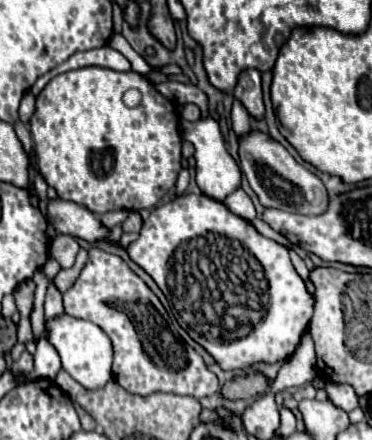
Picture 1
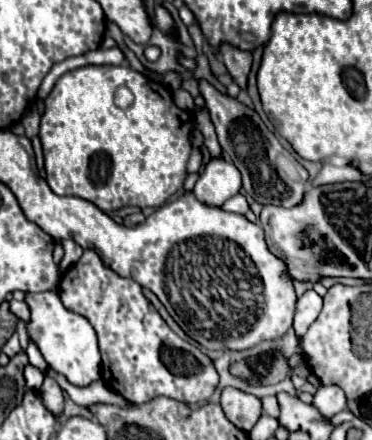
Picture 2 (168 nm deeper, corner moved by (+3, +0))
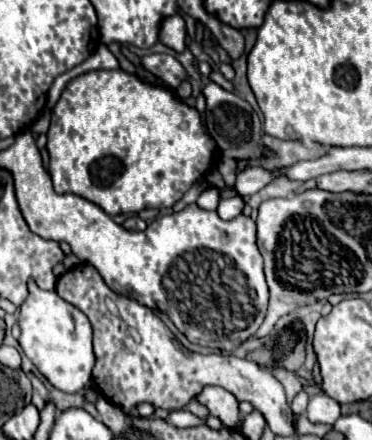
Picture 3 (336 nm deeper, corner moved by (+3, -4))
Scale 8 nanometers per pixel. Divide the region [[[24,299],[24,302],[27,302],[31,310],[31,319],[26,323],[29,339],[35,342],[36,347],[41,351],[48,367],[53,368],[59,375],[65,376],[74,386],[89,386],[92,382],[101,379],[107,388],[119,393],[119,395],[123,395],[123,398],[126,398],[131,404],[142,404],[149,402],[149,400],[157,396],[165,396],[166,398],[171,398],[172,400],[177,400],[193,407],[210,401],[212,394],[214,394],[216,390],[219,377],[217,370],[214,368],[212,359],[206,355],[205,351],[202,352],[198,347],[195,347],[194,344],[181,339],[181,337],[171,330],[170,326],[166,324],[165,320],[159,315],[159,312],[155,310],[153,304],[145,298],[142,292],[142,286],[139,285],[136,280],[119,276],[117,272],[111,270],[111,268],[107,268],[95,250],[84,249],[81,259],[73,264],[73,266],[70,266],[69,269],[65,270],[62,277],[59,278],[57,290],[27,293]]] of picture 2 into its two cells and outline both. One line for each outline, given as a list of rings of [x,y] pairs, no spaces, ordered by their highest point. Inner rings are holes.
[[[84,249],[81,259],[59,278],[57,291],[63,306],[87,318],[97,333],[102,358],[100,379],[107,388],[123,395],[131,404],[149,402],[157,396],[165,396],[193,407],[210,401],[219,381],[212,359],[205,351],[202,352],[171,330],[153,304],[145,298],[142,286],[136,280],[119,276],[107,268],[95,250]]]
[[[43,291],[36,293],[27,293],[24,298],[31,310],[31,319],[26,323],[29,339],[35,342],[39,348],[48,367],[53,368],[59,375],[65,376],[74,386],[89,386],[92,382],[101,378],[101,352],[99,351],[97,333],[87,318],[68,310],[63,306],[58,296],[58,291]]]

